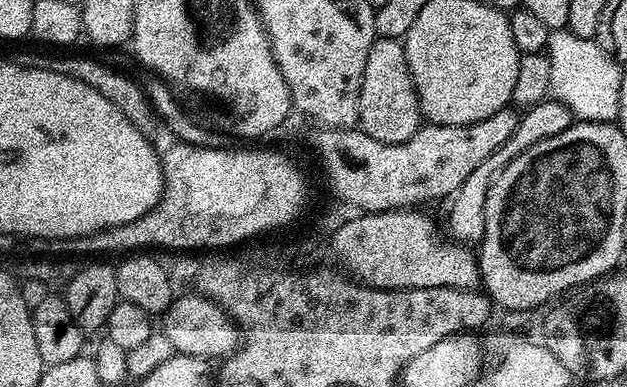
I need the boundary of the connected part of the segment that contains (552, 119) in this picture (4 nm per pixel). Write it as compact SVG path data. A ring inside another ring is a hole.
M556 99L538 101L536 105L528 106L524 110L523 116L518 118L515 131L511 131L511 139L507 139L507 143L503 143L503 147L499 147L499 151L491 151L491 155L487 155L487 159L483 159L483 163L479 163L479 167L475 167L475 171L471 171L471 175L467 175L467 179L452 198L453 206L449 209L449 225L458 233L456 236L462 242L477 243L485 236L487 191L493 186L497 176L507 167L507 163L511 163L511 159L515 159L520 153L527 151L527 147L531 147L551 135L559 135L559 131L567 131L567 127L571 127L574 123L575 116L572 110Z

